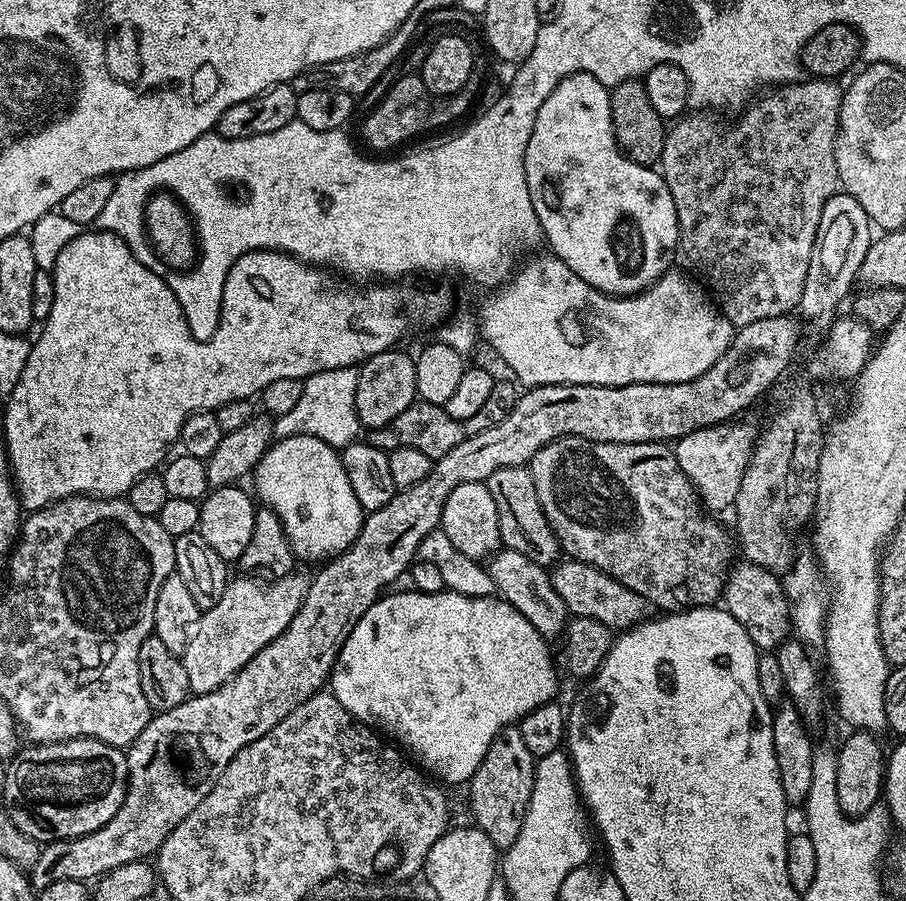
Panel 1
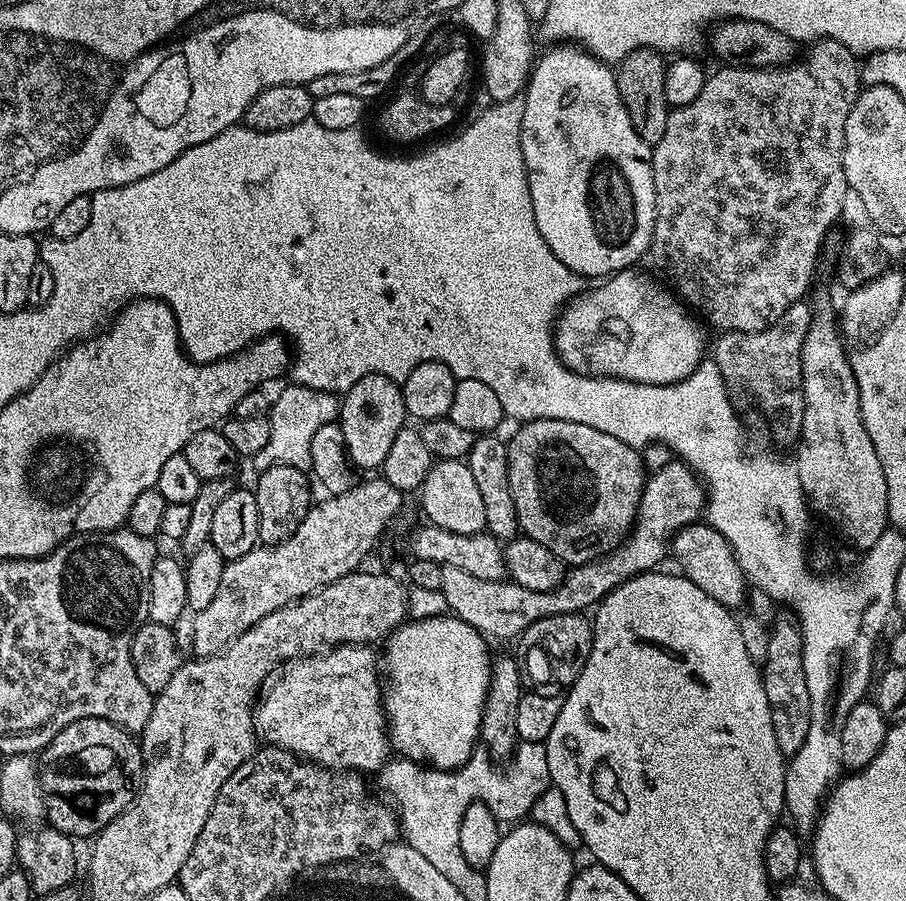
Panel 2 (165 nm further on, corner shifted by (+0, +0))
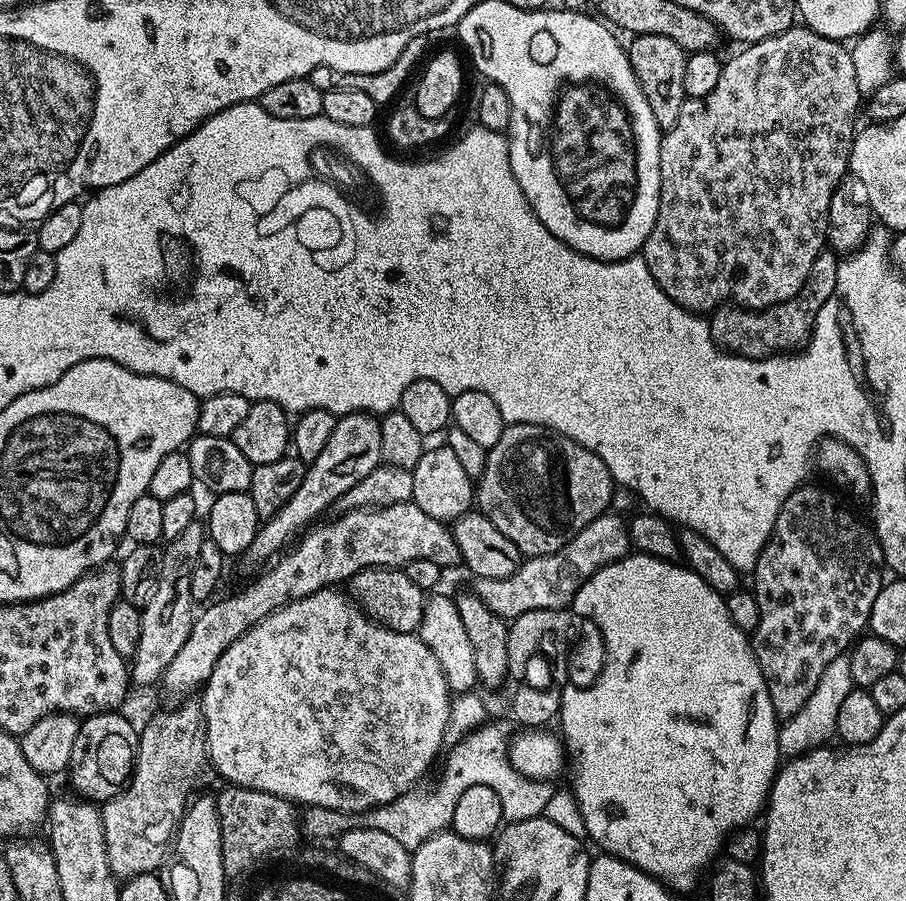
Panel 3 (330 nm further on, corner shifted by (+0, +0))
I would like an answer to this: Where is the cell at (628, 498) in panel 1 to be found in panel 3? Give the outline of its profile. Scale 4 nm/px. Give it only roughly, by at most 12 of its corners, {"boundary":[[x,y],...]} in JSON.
{"boundary":[[537,424],[488,449],[474,504],[521,557],[609,511],[606,462]]}

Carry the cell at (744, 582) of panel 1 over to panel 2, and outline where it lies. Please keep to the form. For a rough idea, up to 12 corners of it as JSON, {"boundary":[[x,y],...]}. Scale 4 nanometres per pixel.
{"boundary":[[707,522],[672,539],[679,571],[729,610],[750,585],[730,542]]}

